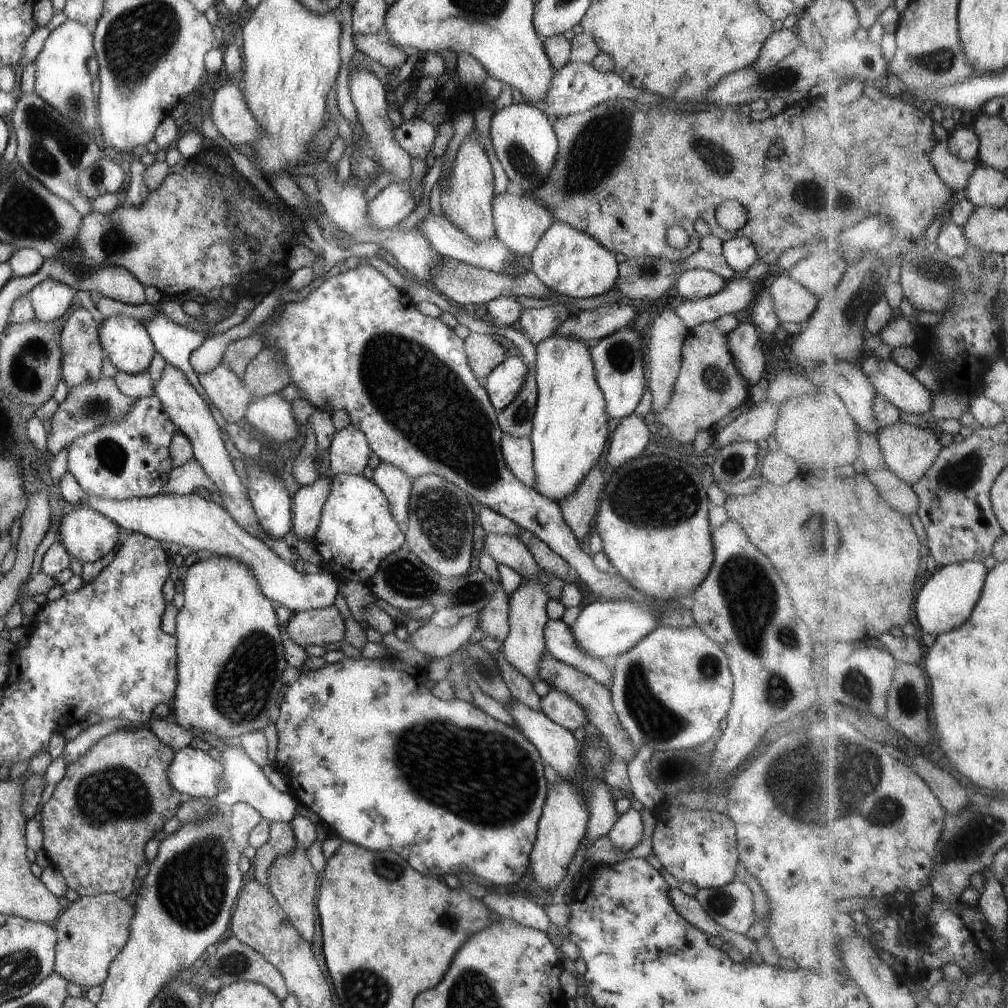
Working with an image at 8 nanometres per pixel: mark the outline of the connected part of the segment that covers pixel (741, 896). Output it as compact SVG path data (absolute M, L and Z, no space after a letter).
M731 881L718 889L697 889L694 897L709 918L729 932L745 935L756 919L751 890L744 882Z

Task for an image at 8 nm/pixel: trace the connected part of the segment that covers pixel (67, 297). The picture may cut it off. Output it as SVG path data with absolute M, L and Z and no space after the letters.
M46 279L38 282L26 297L31 303L34 318L42 323L50 323L65 314L74 292L69 285Z

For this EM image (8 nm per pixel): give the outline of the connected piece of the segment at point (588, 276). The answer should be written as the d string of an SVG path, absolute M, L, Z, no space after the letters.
M553 221L535 248L527 256L529 270L548 288L549 292L585 298L611 290L619 276L614 254L601 246L587 233L575 230L567 223Z

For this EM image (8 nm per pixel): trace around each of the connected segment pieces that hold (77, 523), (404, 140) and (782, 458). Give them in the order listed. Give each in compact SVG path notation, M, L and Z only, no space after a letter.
M75 506L63 515L59 542L82 564L95 562L111 550L119 527L91 508Z
M413 116L411 119L397 125L397 130L392 130L393 138L397 136L399 146L407 152L410 158L423 161L431 150L436 130L434 127Z
M781 449L770 451L761 462L760 474L764 481L774 485L786 485L799 474L799 463L787 456Z

